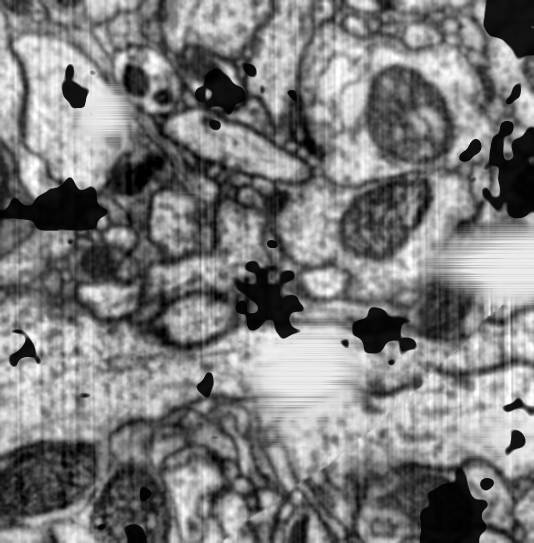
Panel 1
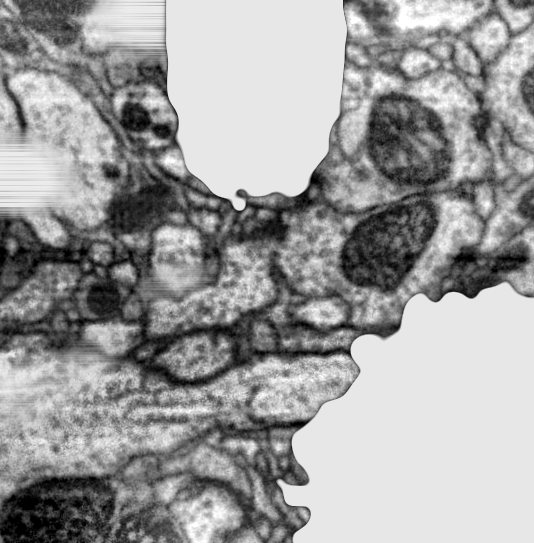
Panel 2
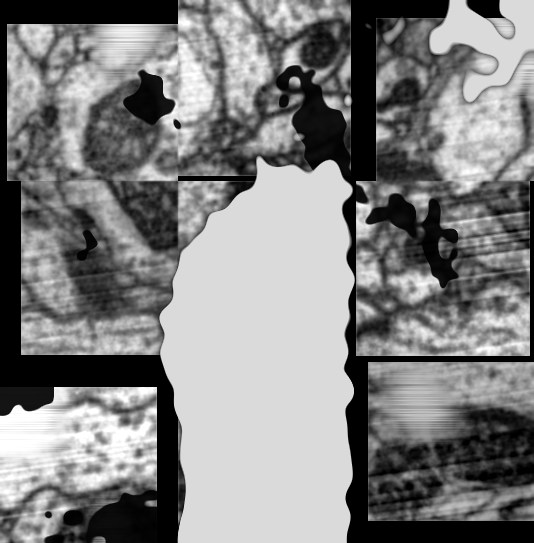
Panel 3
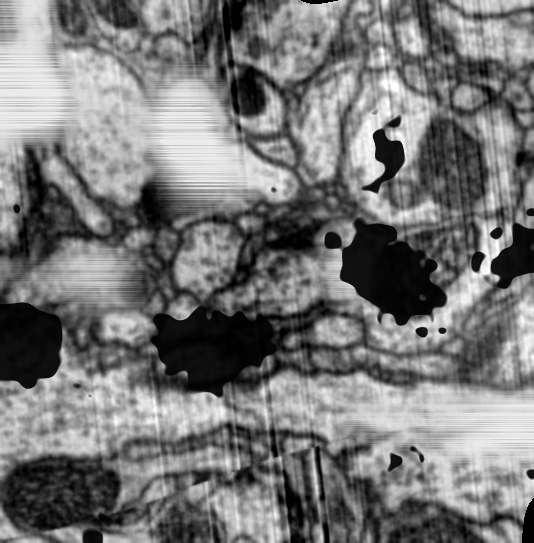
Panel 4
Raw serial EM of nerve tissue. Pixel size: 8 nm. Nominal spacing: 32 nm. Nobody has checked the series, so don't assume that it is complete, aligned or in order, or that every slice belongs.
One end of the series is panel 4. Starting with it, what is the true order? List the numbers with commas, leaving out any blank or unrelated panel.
4, 3, 2, 1

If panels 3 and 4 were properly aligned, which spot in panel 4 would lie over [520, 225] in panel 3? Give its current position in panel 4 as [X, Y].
[34, 257]

